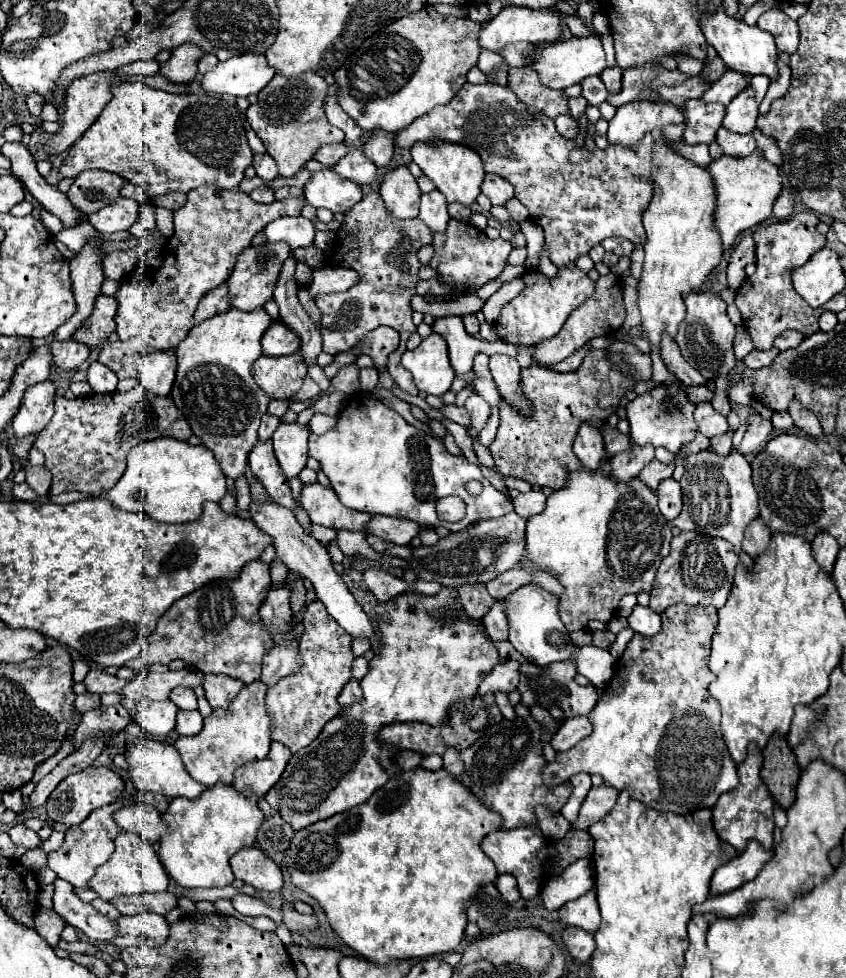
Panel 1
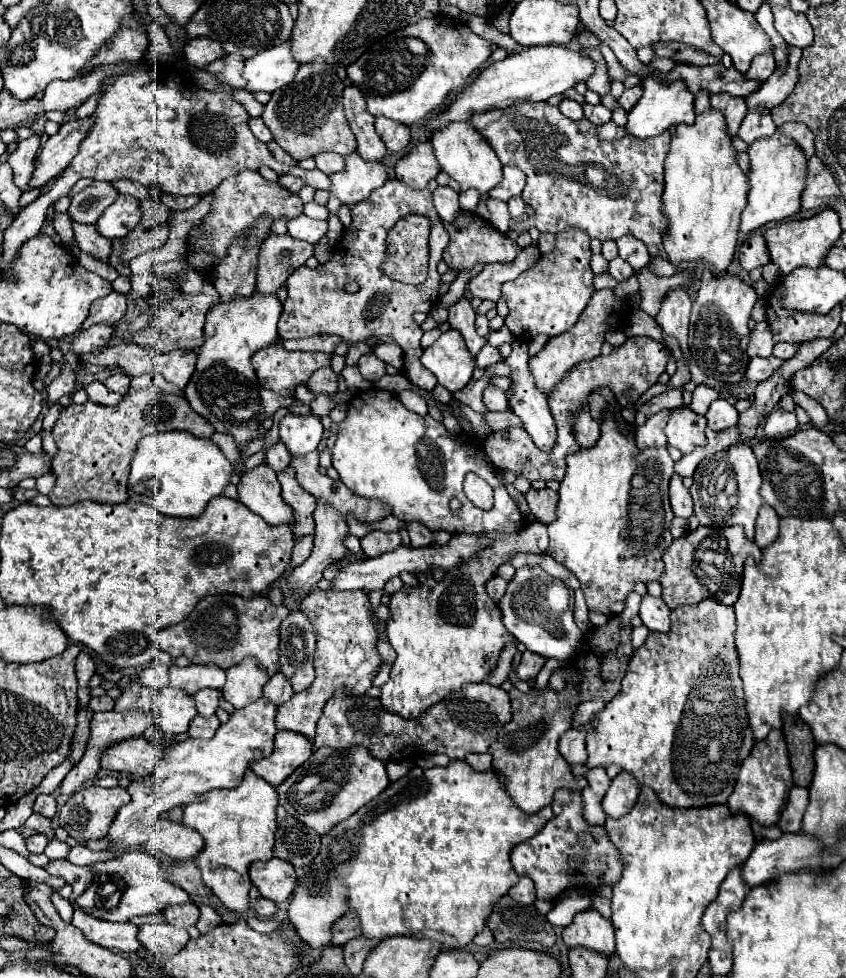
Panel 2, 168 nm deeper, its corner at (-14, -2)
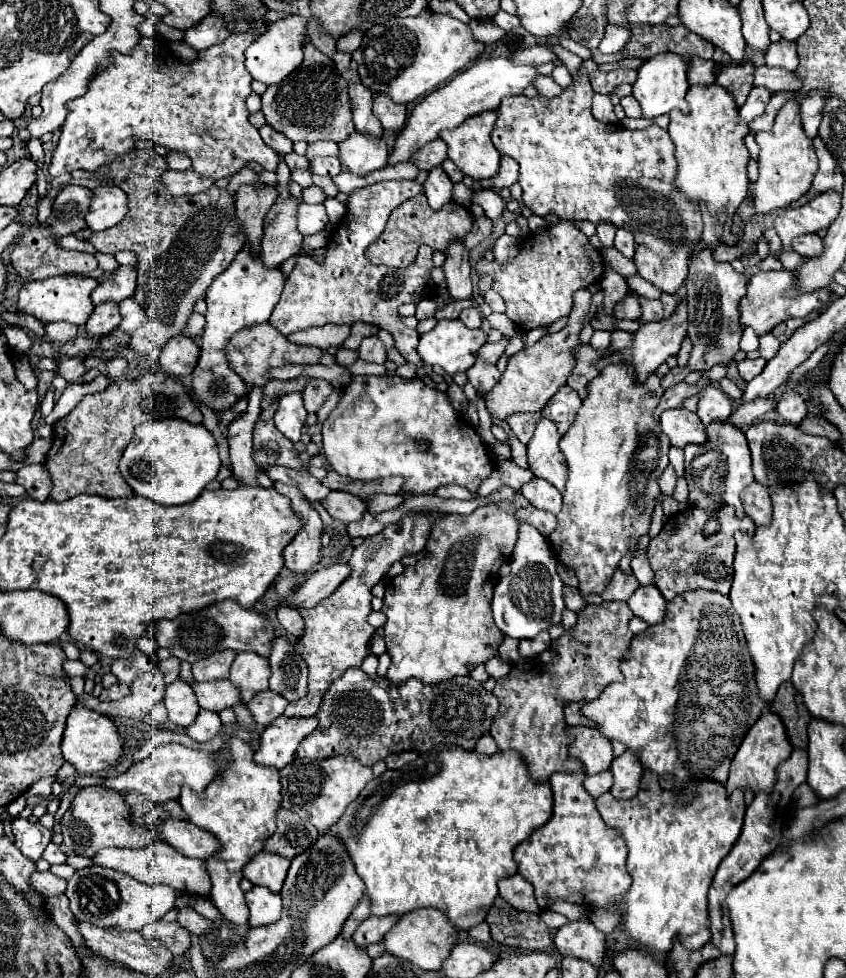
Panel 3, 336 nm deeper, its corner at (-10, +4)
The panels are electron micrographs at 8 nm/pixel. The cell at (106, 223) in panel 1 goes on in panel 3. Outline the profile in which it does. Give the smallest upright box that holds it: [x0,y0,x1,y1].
[86,185,128,231]

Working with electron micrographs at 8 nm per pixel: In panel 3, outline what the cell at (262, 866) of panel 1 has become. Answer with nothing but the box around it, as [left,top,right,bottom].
[244,851,290,893]

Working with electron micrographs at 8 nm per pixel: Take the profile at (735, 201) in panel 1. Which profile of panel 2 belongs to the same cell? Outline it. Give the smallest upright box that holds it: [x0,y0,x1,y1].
[740,133,808,233]

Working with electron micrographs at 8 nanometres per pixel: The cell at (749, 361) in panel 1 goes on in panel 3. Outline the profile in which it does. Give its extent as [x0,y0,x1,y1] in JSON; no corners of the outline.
[738,357,766,381]

